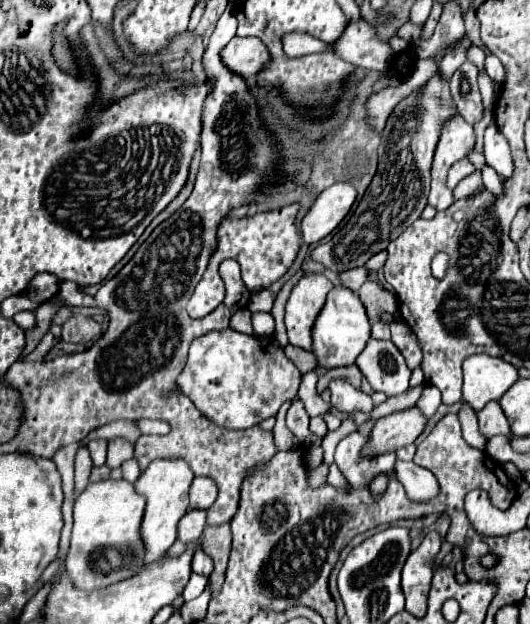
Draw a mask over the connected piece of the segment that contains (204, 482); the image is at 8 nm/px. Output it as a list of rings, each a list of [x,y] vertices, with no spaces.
[[[195,477],[189,497],[191,509],[209,509],[217,499],[217,485],[209,477]]]

